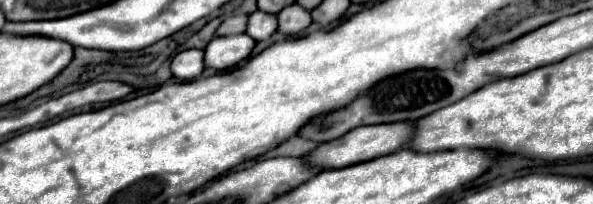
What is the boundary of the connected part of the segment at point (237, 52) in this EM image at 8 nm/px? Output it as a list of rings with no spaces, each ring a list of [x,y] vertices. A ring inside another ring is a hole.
[[[236,34],[236,36],[214,36],[210,44],[206,46],[204,62],[210,68],[226,70],[242,60],[246,60],[254,48],[254,40],[248,34]]]

